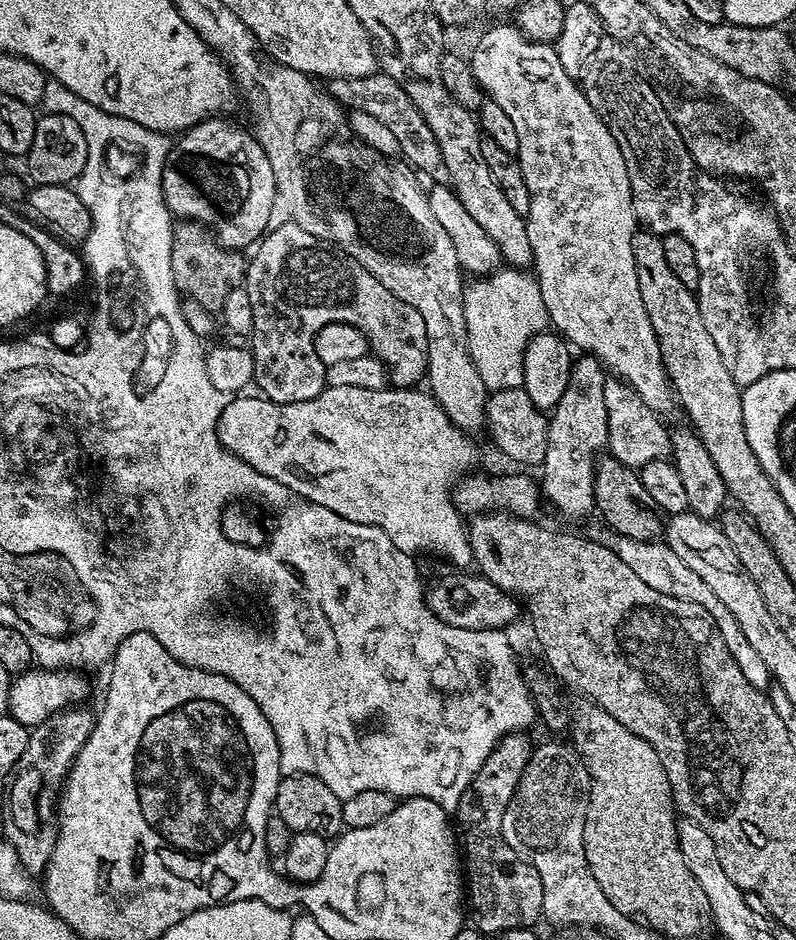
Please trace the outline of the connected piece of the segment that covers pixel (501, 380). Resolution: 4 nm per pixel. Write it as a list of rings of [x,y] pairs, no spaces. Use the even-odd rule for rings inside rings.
[[[504,266],[483,278],[473,279],[464,290],[464,313],[470,358],[474,358],[484,385],[489,390],[521,387],[524,352],[532,337],[550,324],[535,275],[528,270]]]

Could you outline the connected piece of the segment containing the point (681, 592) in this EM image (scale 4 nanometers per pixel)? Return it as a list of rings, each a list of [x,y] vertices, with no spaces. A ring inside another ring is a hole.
[[[617,534],[611,538],[613,540],[610,540],[610,546],[614,554],[618,554],[618,558],[622,558],[622,562],[626,562],[626,566],[630,566],[630,570],[634,570],[634,574],[638,574],[642,582],[646,582],[646,586],[651,586],[653,590],[662,590],[662,594],[670,594],[674,598],[682,598],[686,602],[694,602],[702,606],[707,616],[712,619],[725,653],[732,656],[734,662],[738,662],[738,670],[742,670],[742,678],[746,678],[746,682],[750,682],[750,686],[755,688],[764,690],[769,687],[770,677],[766,662],[762,662],[761,656],[754,651],[754,646],[746,642],[746,634],[742,634],[734,614],[726,610],[726,605],[716,597],[714,590],[710,590],[710,586],[706,586],[706,582],[702,582],[702,578],[698,578],[698,574],[694,574],[694,570],[690,570],[690,566],[686,566],[686,562],[682,562],[682,558],[678,558],[678,554],[674,554],[674,550],[668,547],[667,543],[635,540]]]

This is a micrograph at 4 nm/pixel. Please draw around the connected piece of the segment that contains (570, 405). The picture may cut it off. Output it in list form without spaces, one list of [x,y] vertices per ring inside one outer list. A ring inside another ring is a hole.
[[[580,354],[572,365],[566,394],[551,409],[548,421],[548,445],[538,483],[545,501],[548,500],[568,520],[580,520],[593,515],[594,474],[598,457],[608,446],[606,426],[606,394],[604,381],[606,369],[594,356]]]

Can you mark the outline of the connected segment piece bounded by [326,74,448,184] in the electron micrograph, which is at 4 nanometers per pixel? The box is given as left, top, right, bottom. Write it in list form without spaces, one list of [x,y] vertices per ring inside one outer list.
[[[383,74],[375,76],[363,76],[362,78],[338,78],[329,79],[326,85],[326,92],[333,99],[338,101],[345,109],[352,112],[370,114],[370,118],[378,118],[382,126],[394,134],[396,146],[401,156],[417,173],[429,176],[429,181],[438,184],[448,184],[448,171],[446,162],[442,162],[442,150],[438,150],[438,142],[431,132],[430,126],[426,126],[426,118],[418,114],[418,106],[410,102],[406,90],[394,82],[394,78]]]

